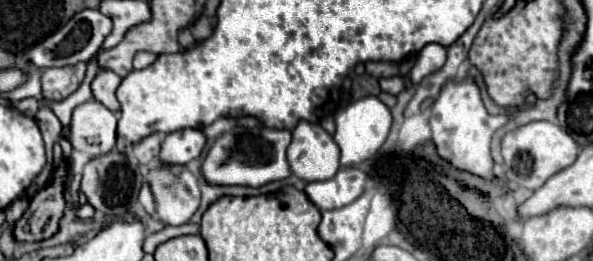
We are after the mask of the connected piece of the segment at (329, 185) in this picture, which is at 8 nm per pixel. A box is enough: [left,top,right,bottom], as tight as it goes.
[306,168,368,210]

